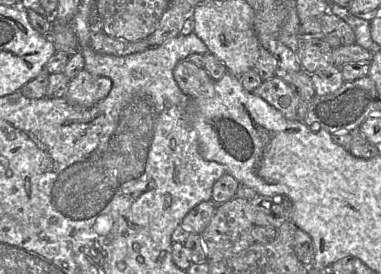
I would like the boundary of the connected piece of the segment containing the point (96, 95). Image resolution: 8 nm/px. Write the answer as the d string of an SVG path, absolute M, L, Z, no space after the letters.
M83 69L69 81L65 98L75 106L90 108L106 98L111 88L109 78L92 76Z

